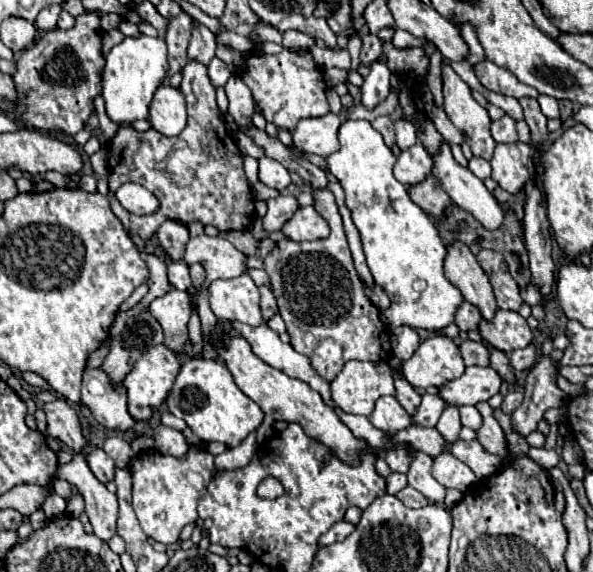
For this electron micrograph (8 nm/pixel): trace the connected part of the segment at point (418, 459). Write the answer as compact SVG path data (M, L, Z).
M414 451L412 455L412 465L408 471L408 485L420 491L428 499L428 503L444 503L446 487L440 485L432 477L432 457L422 455L420 451Z

